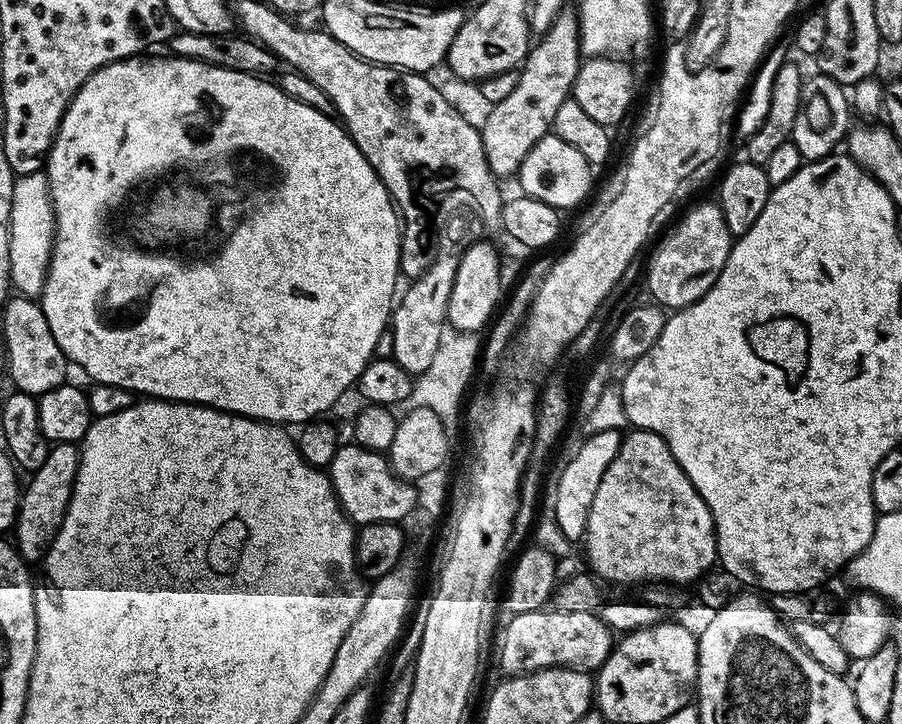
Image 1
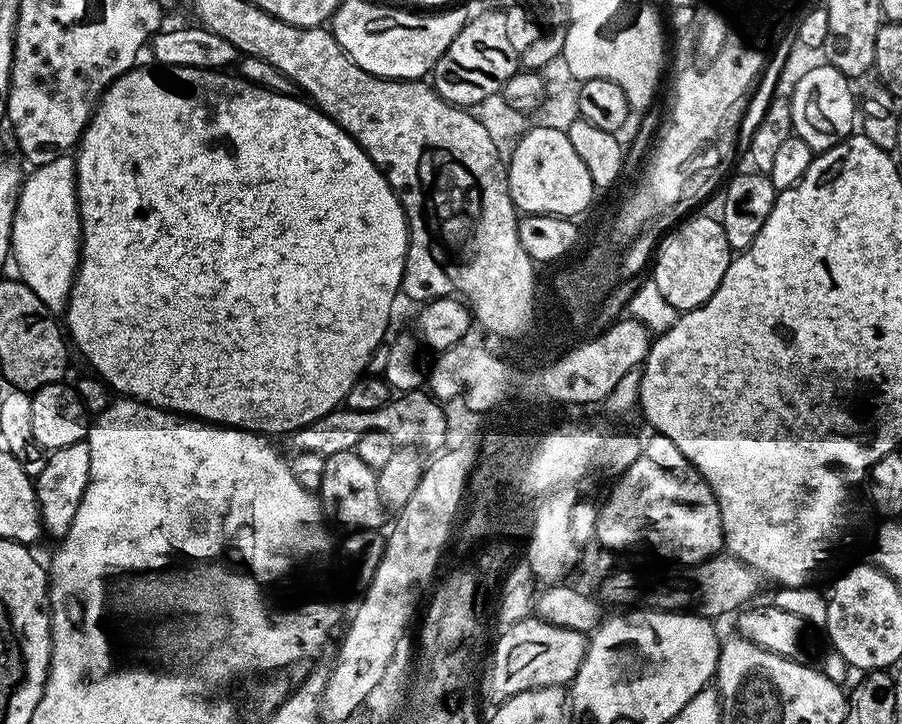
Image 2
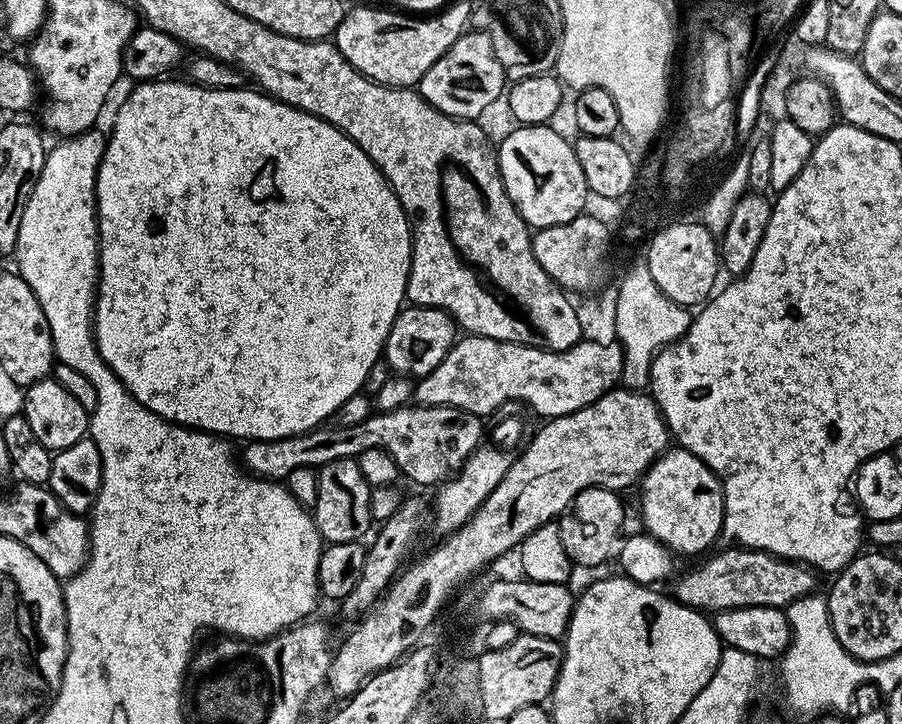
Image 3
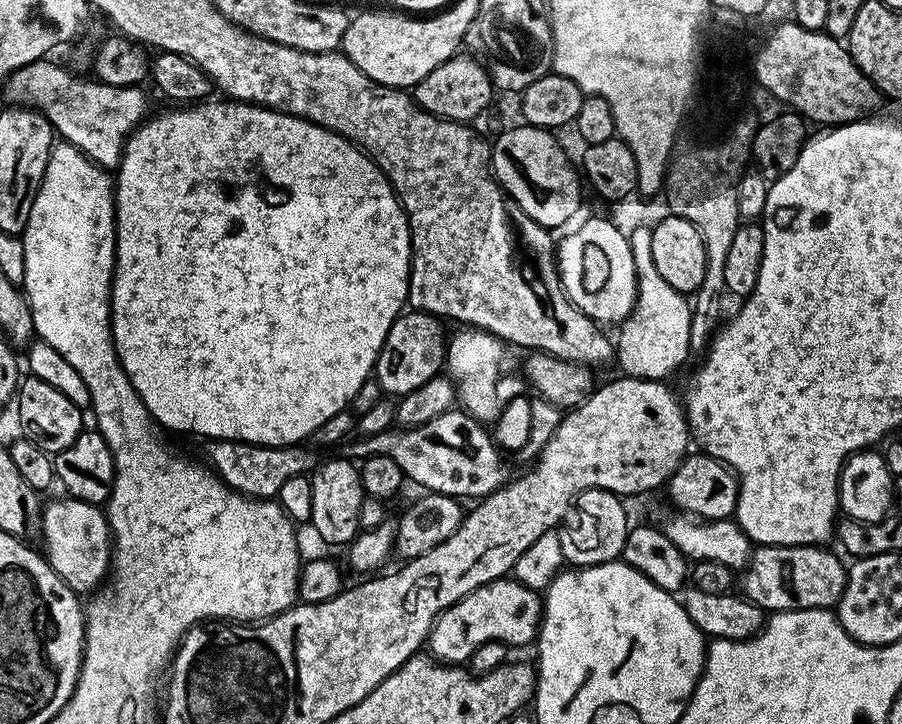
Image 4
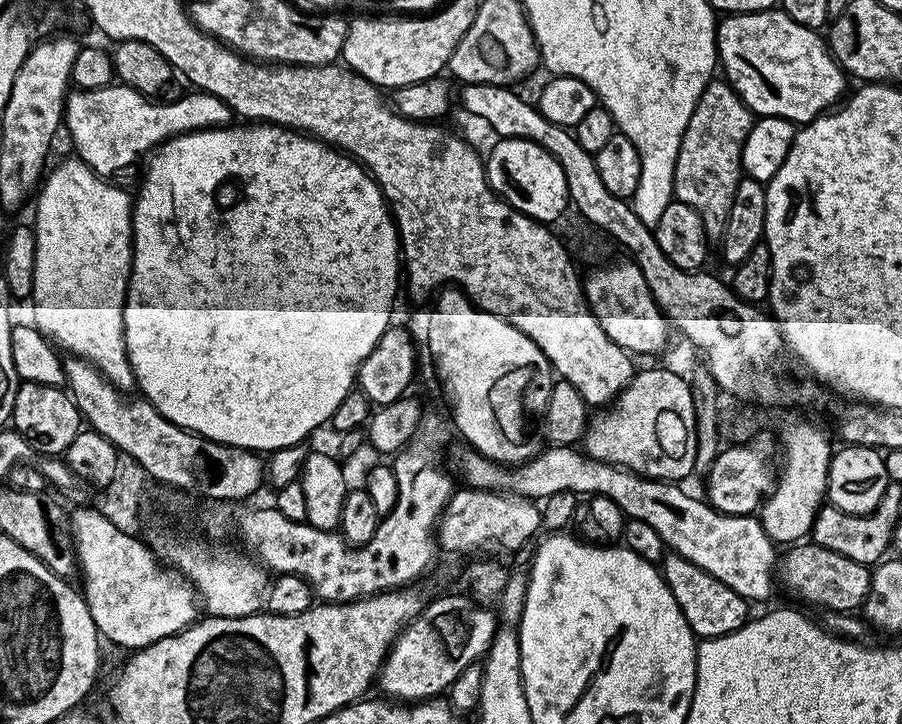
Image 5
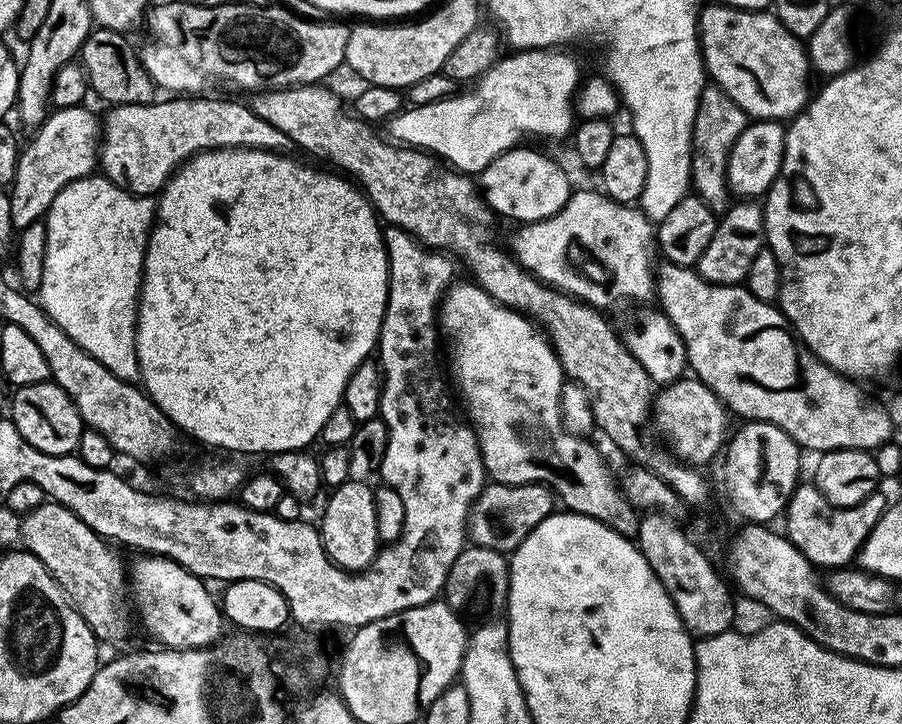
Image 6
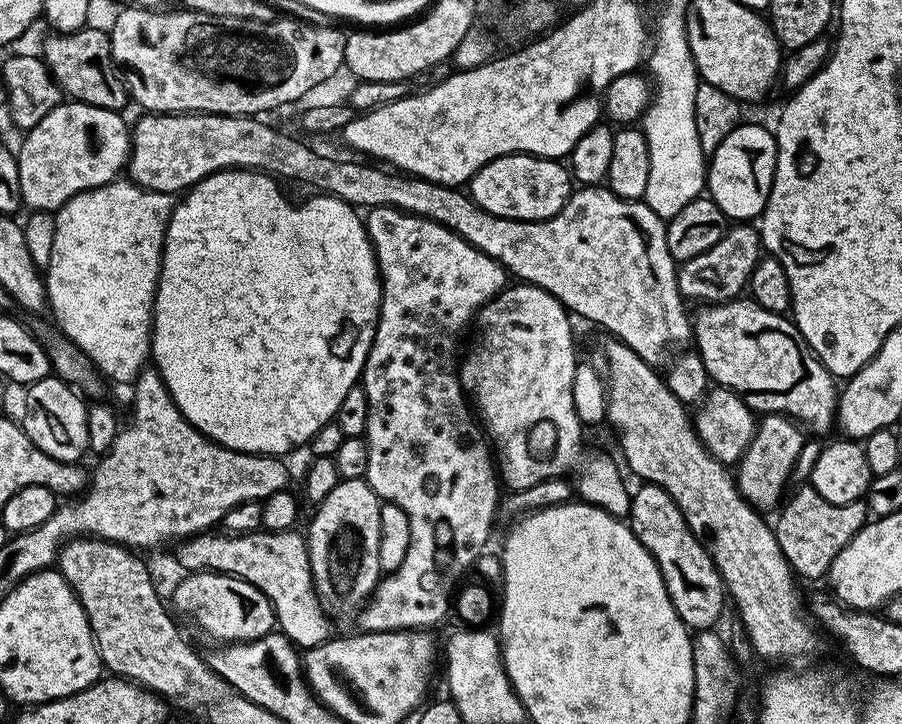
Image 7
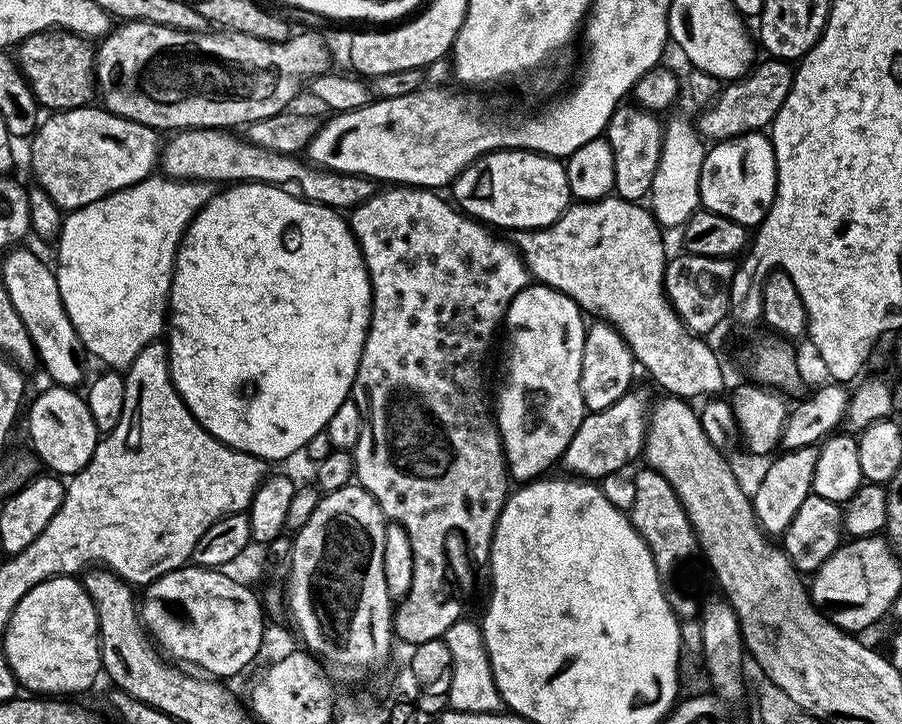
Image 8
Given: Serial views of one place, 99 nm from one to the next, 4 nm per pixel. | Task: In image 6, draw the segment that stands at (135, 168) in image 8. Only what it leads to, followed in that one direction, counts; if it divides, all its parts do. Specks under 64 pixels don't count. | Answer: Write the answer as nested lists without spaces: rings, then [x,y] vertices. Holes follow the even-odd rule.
[[[83,105],[55,109],[33,133],[30,144],[19,153],[15,176],[10,183],[10,218],[15,231],[39,221],[53,204],[59,190],[93,173],[98,162],[99,119]]]

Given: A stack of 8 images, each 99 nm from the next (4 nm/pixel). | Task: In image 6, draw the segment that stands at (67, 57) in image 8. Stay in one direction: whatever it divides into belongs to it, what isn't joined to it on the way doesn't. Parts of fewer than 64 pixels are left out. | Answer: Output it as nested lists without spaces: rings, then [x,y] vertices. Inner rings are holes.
[[[97,27],[80,48],[78,60],[84,69],[89,89],[93,93],[96,91],[108,106],[151,104],[158,96],[156,83],[152,81],[144,63],[140,61],[137,49],[128,45],[128,39],[125,33]]]

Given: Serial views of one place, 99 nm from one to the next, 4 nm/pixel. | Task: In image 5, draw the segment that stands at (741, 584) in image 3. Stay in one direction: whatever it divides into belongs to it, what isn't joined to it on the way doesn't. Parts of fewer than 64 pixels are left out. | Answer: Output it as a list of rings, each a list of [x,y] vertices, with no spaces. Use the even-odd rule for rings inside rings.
[[[800,542],[789,547],[788,552],[779,557],[778,560],[778,584],[785,588],[796,600],[805,600],[816,608],[824,608],[825,613],[846,612],[855,613],[863,609],[864,602],[871,590],[873,569],[862,562],[854,562],[854,558],[845,558],[834,550],[826,550],[826,546],[818,546],[811,542]]]

